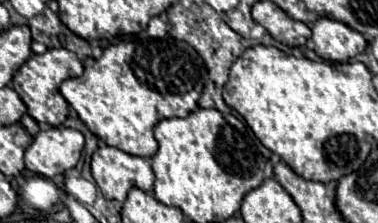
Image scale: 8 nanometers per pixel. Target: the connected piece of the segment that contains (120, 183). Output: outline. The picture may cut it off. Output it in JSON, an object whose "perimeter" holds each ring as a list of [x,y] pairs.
{"perimeter":[[[100,146],[92,154],[92,176],[104,198],[124,202],[132,186],[152,192],[154,172],[148,158],[126,154],[112,146]]]}

